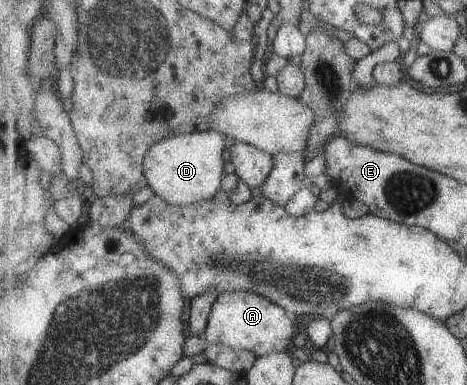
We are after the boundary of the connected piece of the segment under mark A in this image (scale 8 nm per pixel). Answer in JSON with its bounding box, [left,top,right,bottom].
[205,290,295,357]

